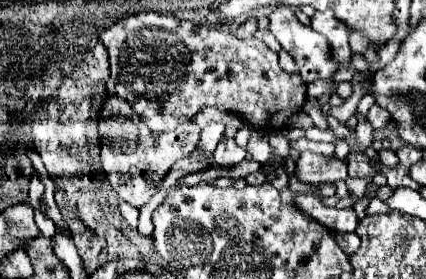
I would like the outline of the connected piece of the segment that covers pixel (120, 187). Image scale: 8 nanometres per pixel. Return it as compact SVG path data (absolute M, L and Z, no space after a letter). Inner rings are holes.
M109 95L105 103L107 107L103 109L103 117L99 121L103 171L107 173L107 179L117 195L140 211L155 194L153 187L157 181L163 181L173 163L187 157L195 149L201 131L193 118L189 123L179 125L177 133L151 133L143 127L127 101Z

